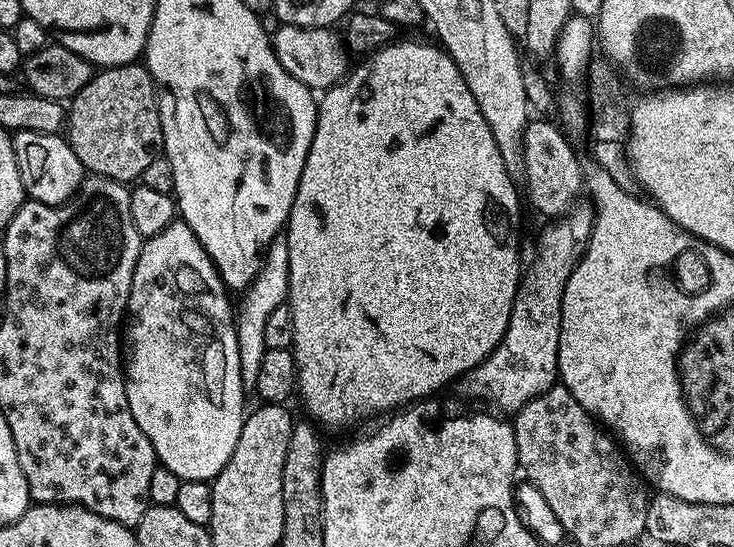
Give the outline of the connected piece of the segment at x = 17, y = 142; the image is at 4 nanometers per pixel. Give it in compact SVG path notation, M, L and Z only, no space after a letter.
M17 131L12 136L13 156L22 178L24 195L29 201L49 206L64 206L77 195L86 170L67 139L61 135L44 135L40 131Z

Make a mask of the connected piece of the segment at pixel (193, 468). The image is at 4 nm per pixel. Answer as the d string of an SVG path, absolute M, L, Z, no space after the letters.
M173 222L168 227L162 229L159 234L151 237L141 247L126 309L127 315L130 317L130 323L126 328L126 387L128 390L128 405L132 411L134 422L138 422L142 434L146 434L146 438L154 446L157 461L163 467L169 468L181 482L188 482L188 480L215 481L216 477L223 472L224 467L230 462L234 450L238 446L238 438L240 437L240 431L244 425L246 415L246 407L244 408L246 386L240 377L240 347L236 344L238 332L234 324L232 328L232 312L228 309L227 302L222 297L215 296L208 289L214 286L217 287L217 284L216 270L210 266L208 255L204 253L203 246L196 241L196 236L192 233L188 224Z

